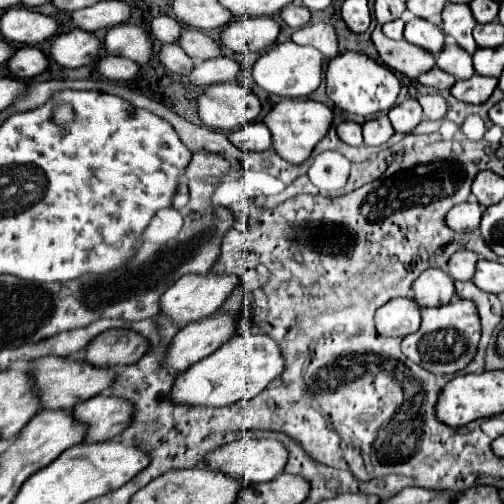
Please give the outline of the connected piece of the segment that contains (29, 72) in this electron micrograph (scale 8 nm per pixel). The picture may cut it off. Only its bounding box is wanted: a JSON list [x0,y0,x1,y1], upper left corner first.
[7,47,49,81]

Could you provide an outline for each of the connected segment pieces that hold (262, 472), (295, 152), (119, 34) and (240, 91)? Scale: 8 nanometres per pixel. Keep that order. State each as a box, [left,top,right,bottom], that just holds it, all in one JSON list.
[[205,437,289,483],[263,99,333,163],[105,25,153,65],[197,81,261,129]]

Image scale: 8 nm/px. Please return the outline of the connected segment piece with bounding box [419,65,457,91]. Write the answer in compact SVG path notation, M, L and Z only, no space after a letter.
M435 65L431 71L419 75L419 81L421 81L423 85L435 87L435 89L439 89L439 91L449 91L449 89L455 85L457 79L455 79L453 75L449 75L449 73L445 73L443 69L439 69L439 67Z

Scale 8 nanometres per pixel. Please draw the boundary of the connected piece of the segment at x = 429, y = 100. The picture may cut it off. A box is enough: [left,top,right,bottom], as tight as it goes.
[419,93,447,119]

